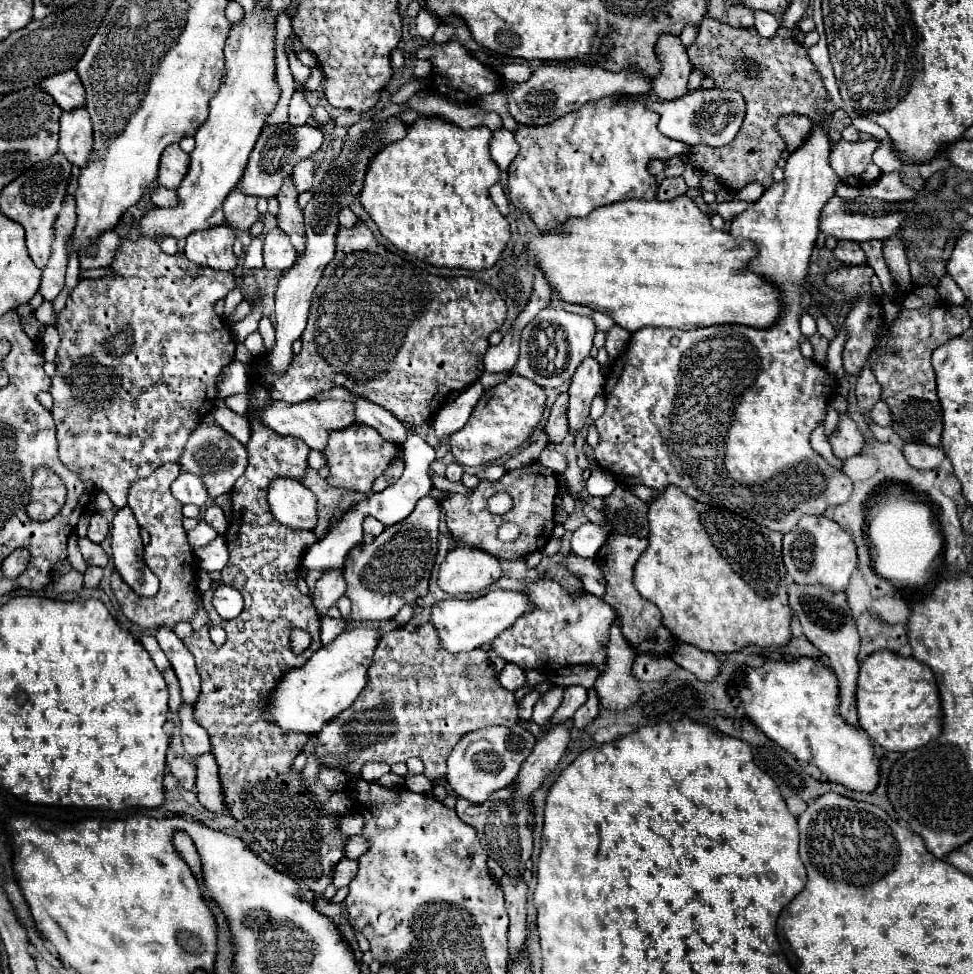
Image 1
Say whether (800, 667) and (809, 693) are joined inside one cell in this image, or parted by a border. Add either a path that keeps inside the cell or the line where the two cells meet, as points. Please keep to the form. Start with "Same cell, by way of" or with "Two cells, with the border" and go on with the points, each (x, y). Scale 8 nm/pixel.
Same cell, by way of (805, 677)

